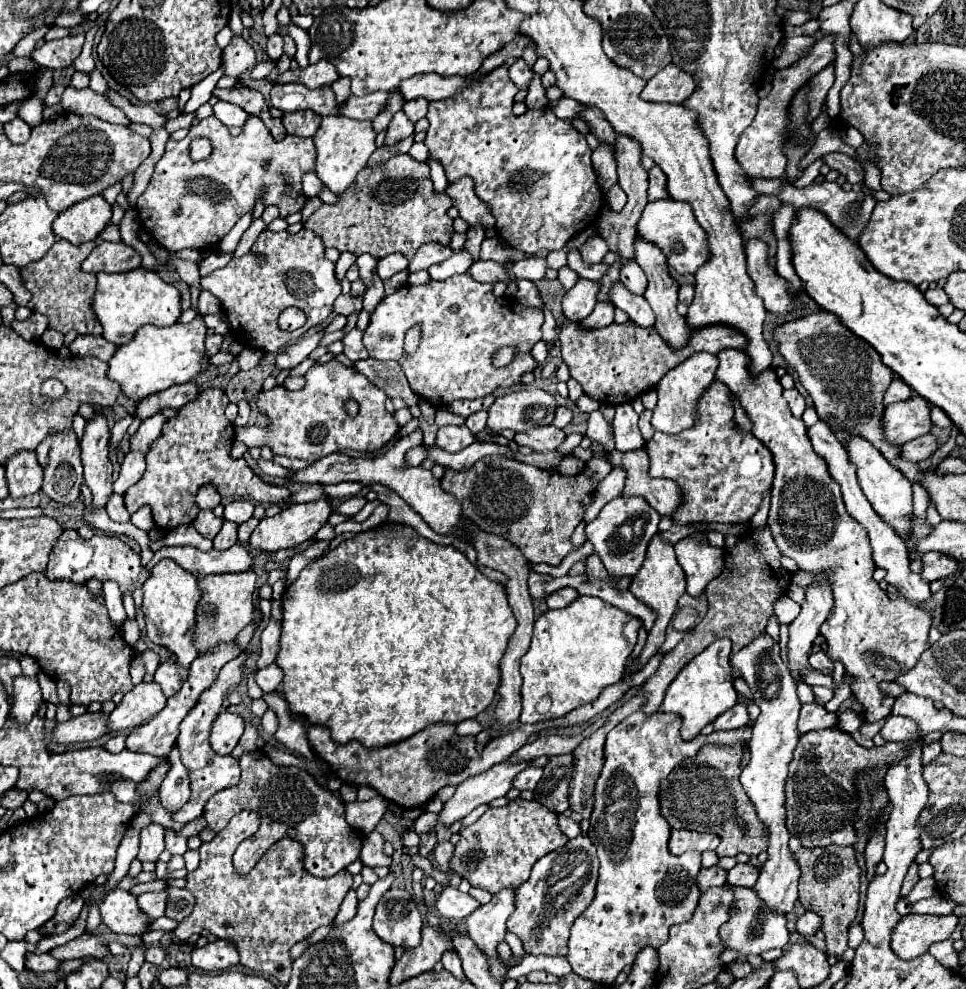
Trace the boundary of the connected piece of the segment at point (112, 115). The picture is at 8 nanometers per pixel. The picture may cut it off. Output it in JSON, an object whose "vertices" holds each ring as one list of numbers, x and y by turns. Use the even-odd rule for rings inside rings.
{"vertices":[[71,86,65,88,63,98,61,98,61,106,65,108,65,112,73,112,73,114,91,114,97,116,101,120,107,122,115,122,115,124,129,124,127,116,115,108,105,96,93,92,91,88,83,88,83,90,75,90]]}

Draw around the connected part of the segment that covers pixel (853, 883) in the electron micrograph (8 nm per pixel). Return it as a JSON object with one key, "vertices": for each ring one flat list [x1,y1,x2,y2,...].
{"vertices":[[825,846,825,848,801,848,793,854,801,868,799,878,799,900,801,904,821,916,821,930,825,932,827,956,839,958,847,950,847,932,857,916,859,906,859,882,861,868,857,864,855,848,847,846]]}

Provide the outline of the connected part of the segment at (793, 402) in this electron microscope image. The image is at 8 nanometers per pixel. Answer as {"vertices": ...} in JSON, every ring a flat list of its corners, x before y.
{"vertices":[[793,388,793,390,785,390,785,392,783,392,783,398,787,400,793,416,795,416,795,418,801,418,801,414,803,414,803,410,805,410,805,400,803,400,803,396]]}

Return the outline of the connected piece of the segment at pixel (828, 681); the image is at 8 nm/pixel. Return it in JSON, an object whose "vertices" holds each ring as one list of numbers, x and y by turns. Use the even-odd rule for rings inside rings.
{"vertices":[[811,668,811,672,807,672,805,682,807,682,809,686,819,684,819,686,827,686,827,688,831,688,831,690,835,690,835,688,837,688,837,684,833,682,833,678,831,678,831,676,825,676,825,674,821,674,821,672,813,670,813,668]]}

